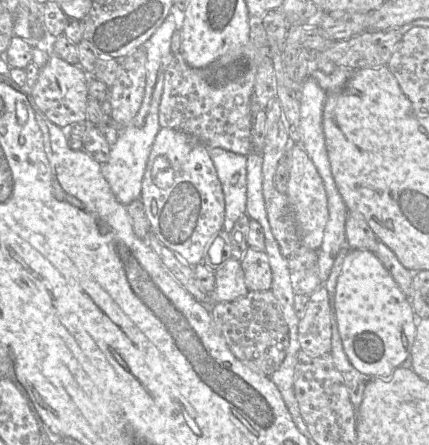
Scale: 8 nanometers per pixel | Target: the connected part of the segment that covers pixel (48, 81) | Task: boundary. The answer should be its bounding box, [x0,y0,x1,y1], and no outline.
[31,54,89,130]

